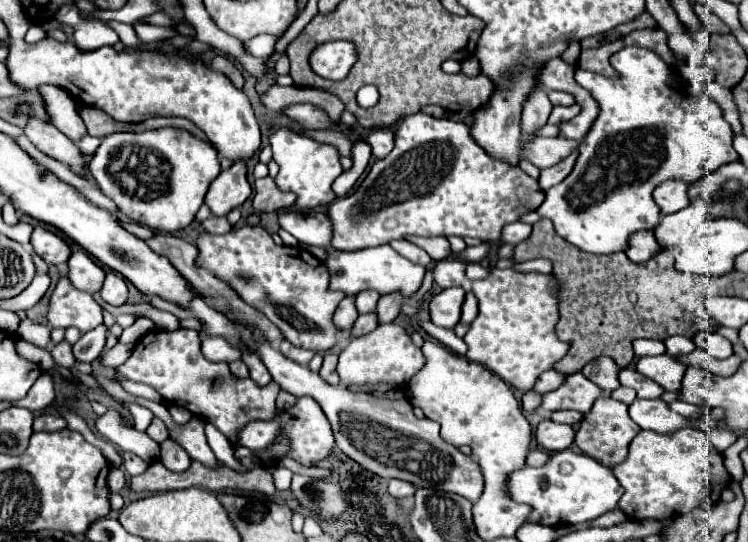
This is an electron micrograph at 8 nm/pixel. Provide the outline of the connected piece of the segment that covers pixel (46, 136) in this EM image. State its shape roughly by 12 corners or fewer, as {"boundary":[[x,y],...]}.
{"boundary":[[31,116],[25,134],[41,152],[85,176],[83,156],[53,124]]}

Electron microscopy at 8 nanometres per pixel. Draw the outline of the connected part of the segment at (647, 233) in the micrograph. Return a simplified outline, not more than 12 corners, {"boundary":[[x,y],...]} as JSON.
{"boundary":[[653,230],[629,236],[627,256],[647,262],[659,244]]}

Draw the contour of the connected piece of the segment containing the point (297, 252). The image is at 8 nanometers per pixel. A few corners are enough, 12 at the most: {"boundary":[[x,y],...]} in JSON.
{"boundary":[[261,226],[197,238],[195,264],[291,344],[327,352],[345,294]]}

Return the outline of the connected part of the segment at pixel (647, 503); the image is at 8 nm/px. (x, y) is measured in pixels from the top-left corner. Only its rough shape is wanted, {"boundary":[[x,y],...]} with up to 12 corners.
{"boundary":[[641,430],[613,472],[635,520],[717,502],[731,480],[709,436]]}

